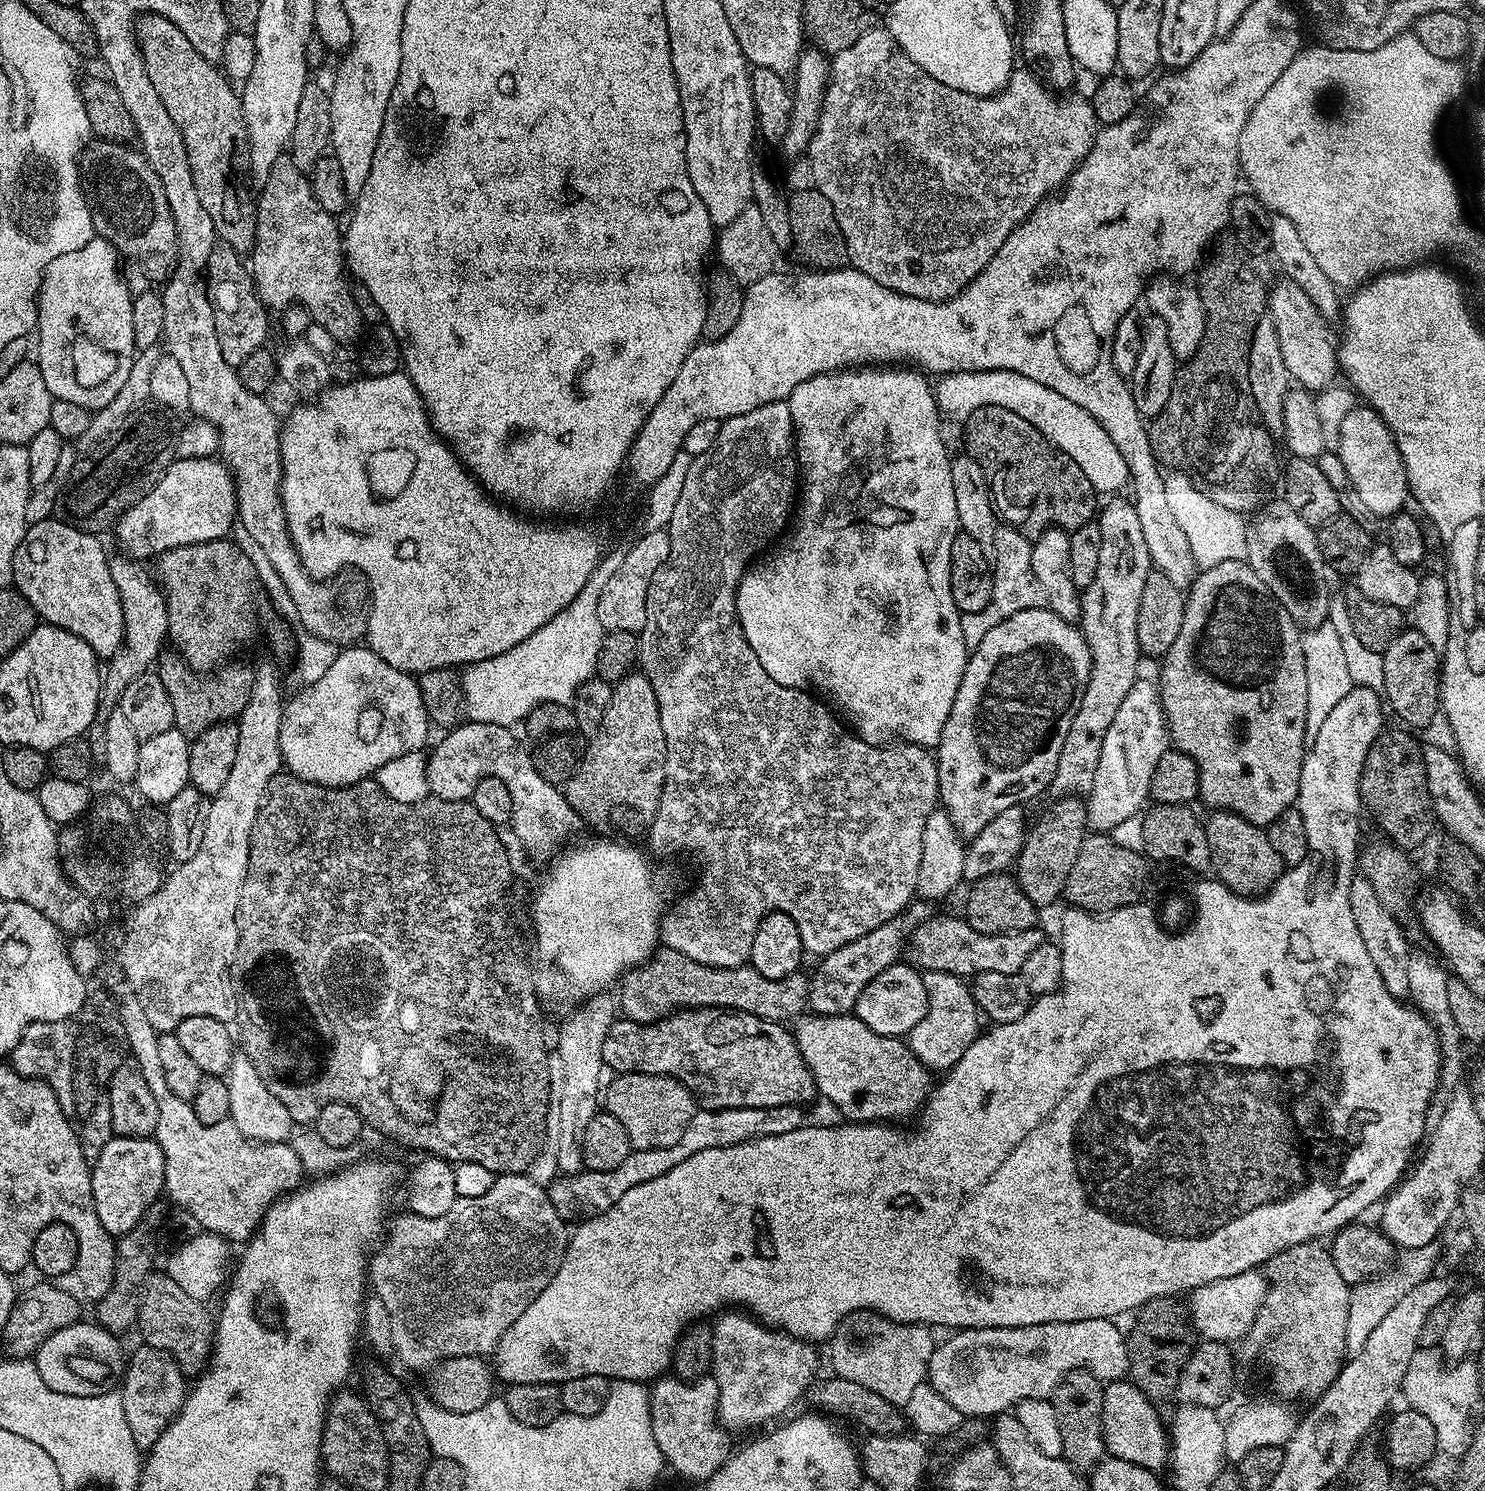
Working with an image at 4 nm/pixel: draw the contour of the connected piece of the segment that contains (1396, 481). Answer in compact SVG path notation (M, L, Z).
M1358 406L1350 410L1342 422L1338 455L1342 458L1342 466L1346 466L1348 482L1358 490L1358 496L1372 511L1373 517L1391 518L1407 505L1404 503L1409 503L1409 480L1396 438L1373 408Z

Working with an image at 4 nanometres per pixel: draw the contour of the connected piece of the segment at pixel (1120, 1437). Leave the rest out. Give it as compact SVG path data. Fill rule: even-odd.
M1131 1379L1114 1380L1104 1384L1102 1398L1102 1426L1104 1446L1109 1456L1122 1458L1122 1462L1134 1462L1153 1470L1167 1465L1170 1460L1170 1432L1160 1421L1157 1405L1152 1404L1136 1389Z

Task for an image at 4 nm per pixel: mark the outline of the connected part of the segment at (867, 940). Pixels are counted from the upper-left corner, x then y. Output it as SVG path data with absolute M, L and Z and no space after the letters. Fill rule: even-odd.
M913 902L908 905L902 919L888 920L882 926L870 930L870 934L862 934L862 938L846 942L846 946L829 952L823 957L821 964L824 965L817 970L816 977L811 977L808 1008L818 1016L843 1016L851 1013L858 1002L858 994L862 994L862 990L874 982L878 974L882 974L882 970L901 959L906 948L906 927L902 921L905 920L908 926L922 924L933 915L932 908L933 905L928 902Z

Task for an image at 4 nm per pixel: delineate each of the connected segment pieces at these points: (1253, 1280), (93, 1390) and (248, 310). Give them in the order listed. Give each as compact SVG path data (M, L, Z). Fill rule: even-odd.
M1253 1270L1234 1274L1230 1278L1218 1278L1218 1282L1192 1289L1186 1296L1186 1319L1191 1324L1193 1333L1200 1340L1243 1341L1260 1312L1268 1285L1265 1273Z
M81 1322L66 1326L66 1330L58 1330L46 1338L46 1342L37 1350L34 1363L42 1382L50 1386L58 1394L74 1394L75 1396L93 1396L103 1392L111 1392L124 1379L124 1369L126 1367L126 1352L120 1349L120 1344L113 1333L101 1328L95 1322Z
M217 242L210 250L209 260L206 265L206 287L208 289L208 300L212 303L212 309L214 310L214 330L218 330L218 346L222 349L222 358L226 358L226 362L230 362L230 366L235 369L239 369L242 362L246 362L246 358L250 358L250 354L254 354L254 350L265 347L266 341L264 340L268 336L268 315L270 315L269 309L266 307L263 300L256 295L256 289L250 279L250 272L247 267L244 268L240 265L241 253L237 251L233 245L223 242Z

